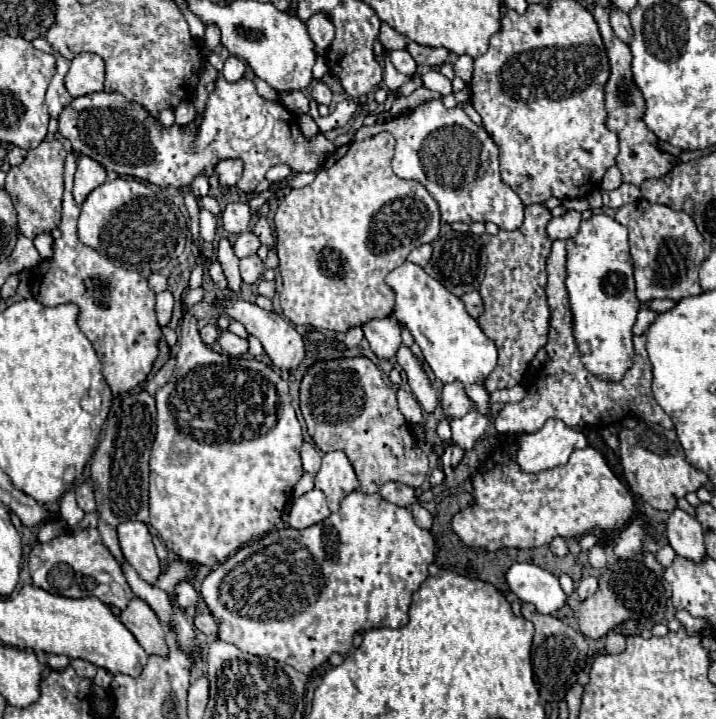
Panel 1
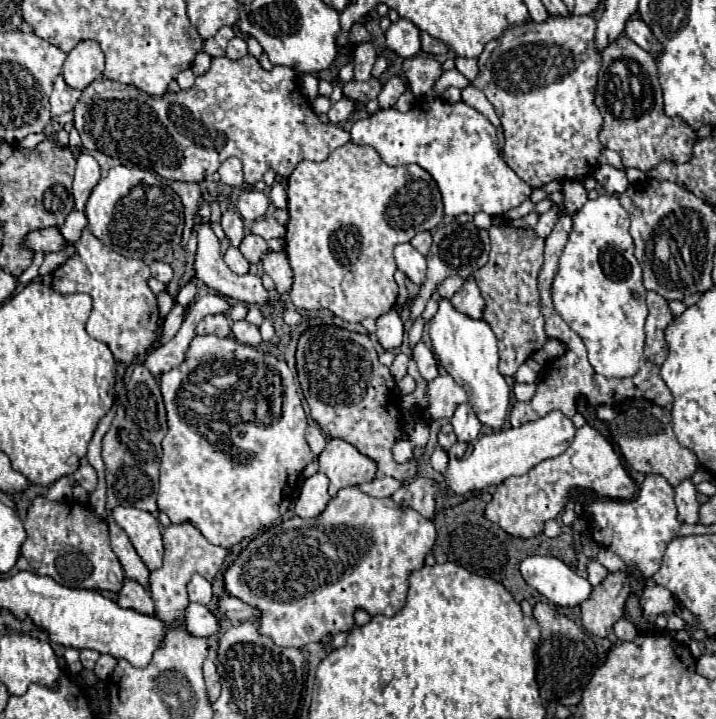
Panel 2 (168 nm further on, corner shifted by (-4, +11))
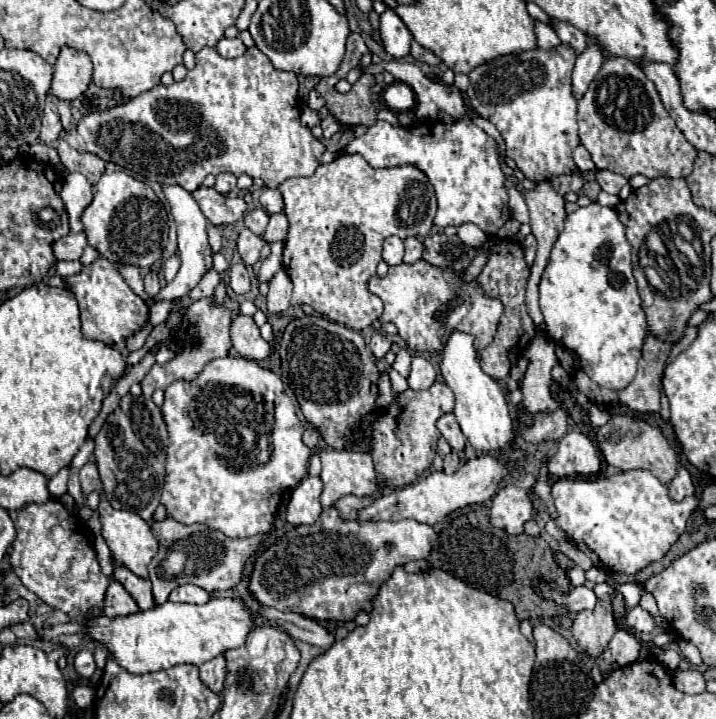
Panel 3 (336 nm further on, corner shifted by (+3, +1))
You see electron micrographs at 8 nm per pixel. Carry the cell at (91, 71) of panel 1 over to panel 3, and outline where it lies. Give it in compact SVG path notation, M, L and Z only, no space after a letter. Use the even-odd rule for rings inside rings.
M62 48L54 64L52 94L64 102L72 102L88 88L90 82L92 60L88 58L88 54L74 48Z

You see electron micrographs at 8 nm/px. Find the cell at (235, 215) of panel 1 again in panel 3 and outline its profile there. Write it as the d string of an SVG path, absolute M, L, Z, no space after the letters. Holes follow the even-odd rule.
M252 208L244 214L244 226L260 236L268 226L268 214L262 208Z

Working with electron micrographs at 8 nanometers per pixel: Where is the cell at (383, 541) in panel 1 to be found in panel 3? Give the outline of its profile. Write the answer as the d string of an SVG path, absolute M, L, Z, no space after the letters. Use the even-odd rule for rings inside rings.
M336 506L324 508L320 518L312 526L296 526L278 538L270 548L266 548L254 562L248 590L252 598L262 604L282 612L296 612L314 622L352 622L358 612L372 612L372 604L378 588L392 576L396 566L404 566L410 560L428 558L432 544L436 542L436 532L428 524L418 524L414 520L400 522L360 522L340 518Z

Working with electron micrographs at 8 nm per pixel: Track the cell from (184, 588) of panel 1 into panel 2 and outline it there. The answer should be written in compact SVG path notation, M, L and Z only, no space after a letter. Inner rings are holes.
M195 574L191 578L191 582L187 584L187 594L189 594L189 600L197 602L197 604L209 604L211 598L213 598L211 584L203 576L199 576L199 574Z

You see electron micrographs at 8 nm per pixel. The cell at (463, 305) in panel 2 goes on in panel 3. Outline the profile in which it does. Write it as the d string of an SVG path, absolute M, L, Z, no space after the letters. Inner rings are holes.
M418 260L414 264L390 266L388 276L374 276L368 288L384 302L380 322L396 324L398 334L408 342L408 346L420 352L440 352L452 330L472 334L476 350L482 352L482 348L492 342L498 318L502 316L502 302L486 298L476 282L466 284L462 282L462 274L440 270L424 260Z

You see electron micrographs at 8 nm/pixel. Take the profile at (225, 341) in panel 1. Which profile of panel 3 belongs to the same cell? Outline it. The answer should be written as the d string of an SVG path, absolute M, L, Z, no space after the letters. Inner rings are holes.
M236 316L230 326L230 338L232 338L234 350L244 358L264 360L270 354L270 346L268 342L262 340L260 330L252 318Z

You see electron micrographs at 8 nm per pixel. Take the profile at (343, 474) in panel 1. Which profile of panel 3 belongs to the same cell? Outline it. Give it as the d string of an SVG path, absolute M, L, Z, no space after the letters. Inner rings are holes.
M326 448L318 454L322 458L322 506L332 506L346 494L370 496L376 492L376 470L372 456L366 452Z

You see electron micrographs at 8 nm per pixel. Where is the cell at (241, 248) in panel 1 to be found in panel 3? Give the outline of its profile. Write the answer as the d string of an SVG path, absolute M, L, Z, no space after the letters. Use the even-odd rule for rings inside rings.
M280 212L280 214L272 214L270 216L270 222L262 234L262 240L266 244L272 244L272 242L282 242L286 238L286 232L288 232L288 220L286 220L286 214Z

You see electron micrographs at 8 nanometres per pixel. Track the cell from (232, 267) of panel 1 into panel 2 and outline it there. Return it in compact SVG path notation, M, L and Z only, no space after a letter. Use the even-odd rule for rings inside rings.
M225 210L221 226L223 226L223 230L225 230L227 238L229 238L229 244L231 246L239 246L241 240L243 240L243 236L245 236L243 218L235 210Z

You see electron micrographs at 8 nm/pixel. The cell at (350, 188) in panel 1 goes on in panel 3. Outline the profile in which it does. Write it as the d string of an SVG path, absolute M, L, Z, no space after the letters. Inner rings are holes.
M342 154L330 164L320 164L310 178L288 178L278 186L284 196L284 212L288 216L288 236L284 242L282 266L294 284L292 306L308 304L316 314L360 332L380 318L384 302L368 290L370 278L382 260L382 244L388 236L402 240L410 236L426 236L436 216L436 196L428 178L414 166L376 170L358 154Z

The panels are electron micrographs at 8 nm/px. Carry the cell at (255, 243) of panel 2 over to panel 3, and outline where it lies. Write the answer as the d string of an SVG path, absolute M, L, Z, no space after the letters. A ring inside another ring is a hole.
M244 228L244 230L240 232L238 252L240 252L240 256L242 256L242 260L244 260L246 266L252 266L252 264L256 264L256 262L260 260L260 250L262 250L262 246L264 246L262 238L256 236L256 234L252 234L248 228Z

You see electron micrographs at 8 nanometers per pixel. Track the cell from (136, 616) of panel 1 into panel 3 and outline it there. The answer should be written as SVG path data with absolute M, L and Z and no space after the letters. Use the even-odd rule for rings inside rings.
M112 580L104 598L104 616L116 618L116 616L128 616L134 612L138 612L134 598L124 590L120 582Z

